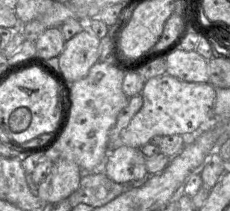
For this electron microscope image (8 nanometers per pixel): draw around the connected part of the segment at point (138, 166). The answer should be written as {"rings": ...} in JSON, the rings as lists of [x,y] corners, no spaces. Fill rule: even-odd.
{"rings":[[[109,141],[105,174],[120,184],[138,181],[150,175],[146,167],[146,157],[140,148],[124,145],[109,152]]]}

